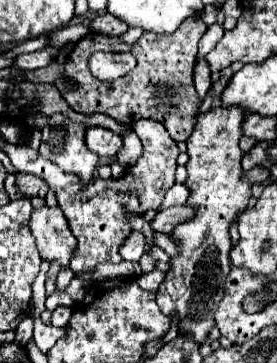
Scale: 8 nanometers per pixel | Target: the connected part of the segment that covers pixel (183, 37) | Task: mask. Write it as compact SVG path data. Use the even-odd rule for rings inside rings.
M190 16L190 20L184 20L176 32L172 34L146 32L136 44L124 44L120 38L110 38L90 32L74 46L74 50L66 56L66 62L54 60L46 68L24 72L24 78L28 82L54 84L74 112L86 116L100 112L114 118L120 124L134 124L134 120L148 118L164 124L172 140L184 142L194 130L198 108L202 104L192 82L192 70L198 56L198 42L206 30L208 26L200 16ZM98 50L130 52L136 56L138 64L126 76L112 82L102 82L94 78L88 68L88 58ZM66 80L76 82L76 86L66 86Z

